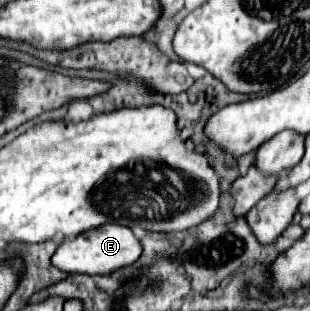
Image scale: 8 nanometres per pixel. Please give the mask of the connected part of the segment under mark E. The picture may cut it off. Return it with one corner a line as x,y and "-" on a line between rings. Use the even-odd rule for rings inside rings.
103,224
95,230
85,230
79,236
65,240
55,250
51,262
67,274
109,274
125,264
133,264
141,256
141,244
133,232
119,224

